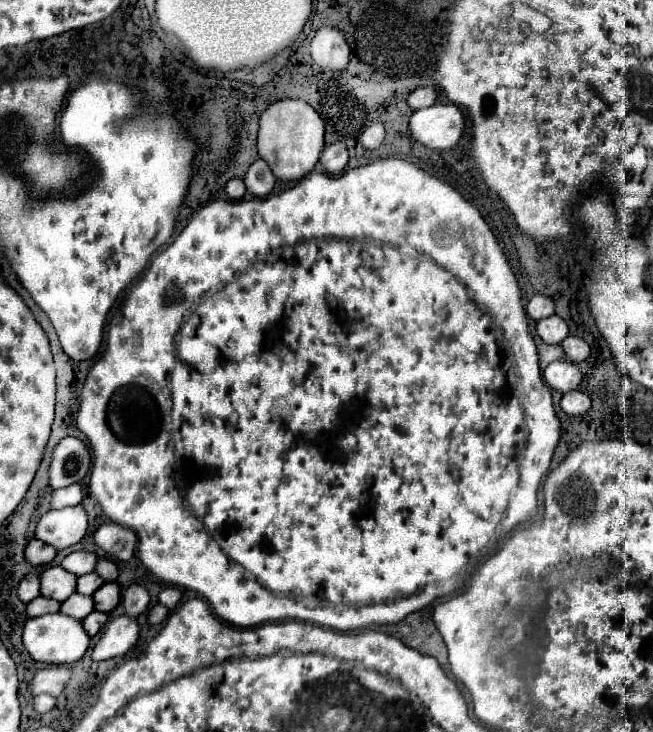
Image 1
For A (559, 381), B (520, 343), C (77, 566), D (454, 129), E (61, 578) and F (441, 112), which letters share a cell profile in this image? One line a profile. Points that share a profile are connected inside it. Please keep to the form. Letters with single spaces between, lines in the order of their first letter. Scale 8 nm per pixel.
A
B
C
D F
E

